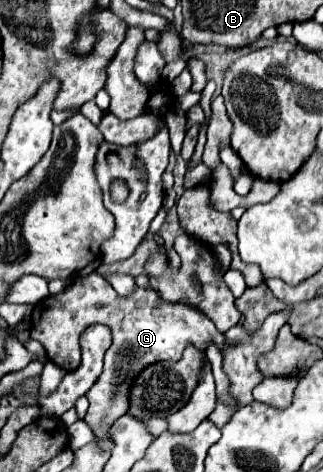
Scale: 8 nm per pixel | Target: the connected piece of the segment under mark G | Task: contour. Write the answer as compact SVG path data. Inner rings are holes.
M97 272L89 274L89 278L81 282L75 282L61 294L47 296L43 302L37 302L31 314L30 337L45 346L51 362L65 370L75 370L81 362L79 334L85 326L95 322L111 326L113 332L113 344L105 354L103 372L97 384L91 386L91 392L87 394L89 410L85 414L85 422L99 438L105 438L105 430L113 422L113 418L119 418L127 412L129 386L135 374L143 370L143 366L155 360L179 360L183 348L189 342L193 342L197 348L207 348L211 340L217 342L219 348L223 348L225 344L223 334L215 330L213 322L207 316L195 312L193 308L159 300L155 290L151 288L137 288L135 294L119 298L115 296L113 286Z

